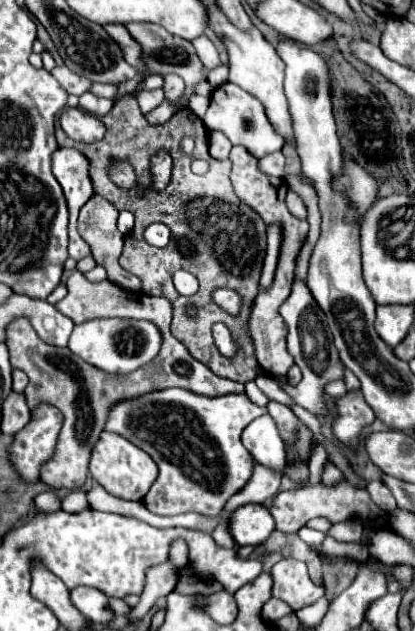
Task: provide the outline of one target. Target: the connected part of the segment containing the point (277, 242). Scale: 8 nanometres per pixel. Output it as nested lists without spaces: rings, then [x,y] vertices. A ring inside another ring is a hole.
[[[277,223],[269,225],[267,227],[267,255],[265,255],[263,273],[261,273],[261,289],[269,289],[273,283],[281,243],[283,243],[283,227]]]

